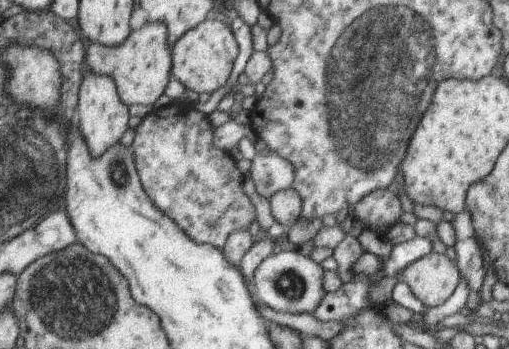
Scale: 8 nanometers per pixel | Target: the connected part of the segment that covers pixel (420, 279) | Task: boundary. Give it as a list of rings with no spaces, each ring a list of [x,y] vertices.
[[[431,252],[410,263],[401,272],[413,295],[425,307],[437,307],[445,303],[457,287],[455,263],[445,254]]]

